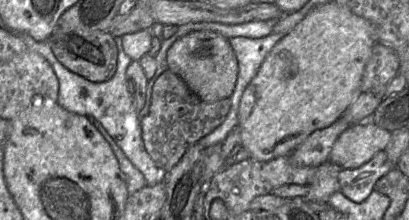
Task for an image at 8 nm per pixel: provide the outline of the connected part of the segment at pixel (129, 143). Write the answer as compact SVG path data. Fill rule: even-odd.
M16 33L26 43L26 45L44 59L46 59L53 68L59 82L59 92L57 103L65 110L94 118L106 129L116 144L122 149L126 157L132 164L144 175L146 185L156 185L163 180L163 173L157 167L150 155L145 149L136 107L136 98L133 92L133 86L130 87L127 78L127 68L133 61L124 51L122 36L114 37L117 50L118 61L114 76L105 82L91 82L80 75L69 71L55 57L48 41L36 41L25 33Z

